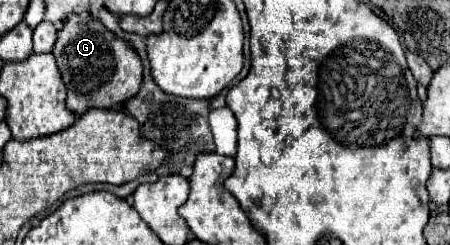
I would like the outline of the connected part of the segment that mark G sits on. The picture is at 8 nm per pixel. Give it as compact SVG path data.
M68 17L56 35L52 55L66 85L66 107L82 115L88 109L118 109L132 99L142 83L142 63L136 49L108 31L98 19Z

